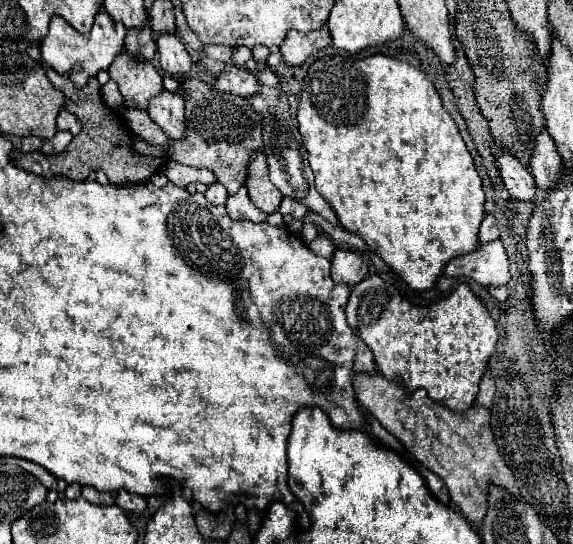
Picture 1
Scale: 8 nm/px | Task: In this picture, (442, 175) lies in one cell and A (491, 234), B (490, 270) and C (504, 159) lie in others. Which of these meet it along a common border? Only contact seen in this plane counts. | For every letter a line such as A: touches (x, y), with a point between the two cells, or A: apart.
A: touches (478, 230)
B: touches (455, 256)
C: apart

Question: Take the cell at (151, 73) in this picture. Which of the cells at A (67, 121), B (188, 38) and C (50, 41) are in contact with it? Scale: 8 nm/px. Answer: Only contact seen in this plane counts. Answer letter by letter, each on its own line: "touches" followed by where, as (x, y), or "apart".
A: apart
B: apart
C: touches (114, 59)

